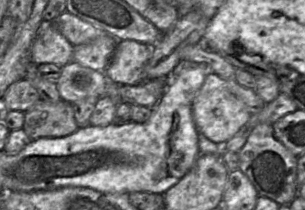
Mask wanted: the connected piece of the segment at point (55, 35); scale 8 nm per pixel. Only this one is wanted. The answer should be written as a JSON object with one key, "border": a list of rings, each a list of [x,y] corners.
{"border":[[[42,20],[32,43],[31,61],[37,65],[53,63],[62,68],[73,60],[73,50],[52,22]]]}

